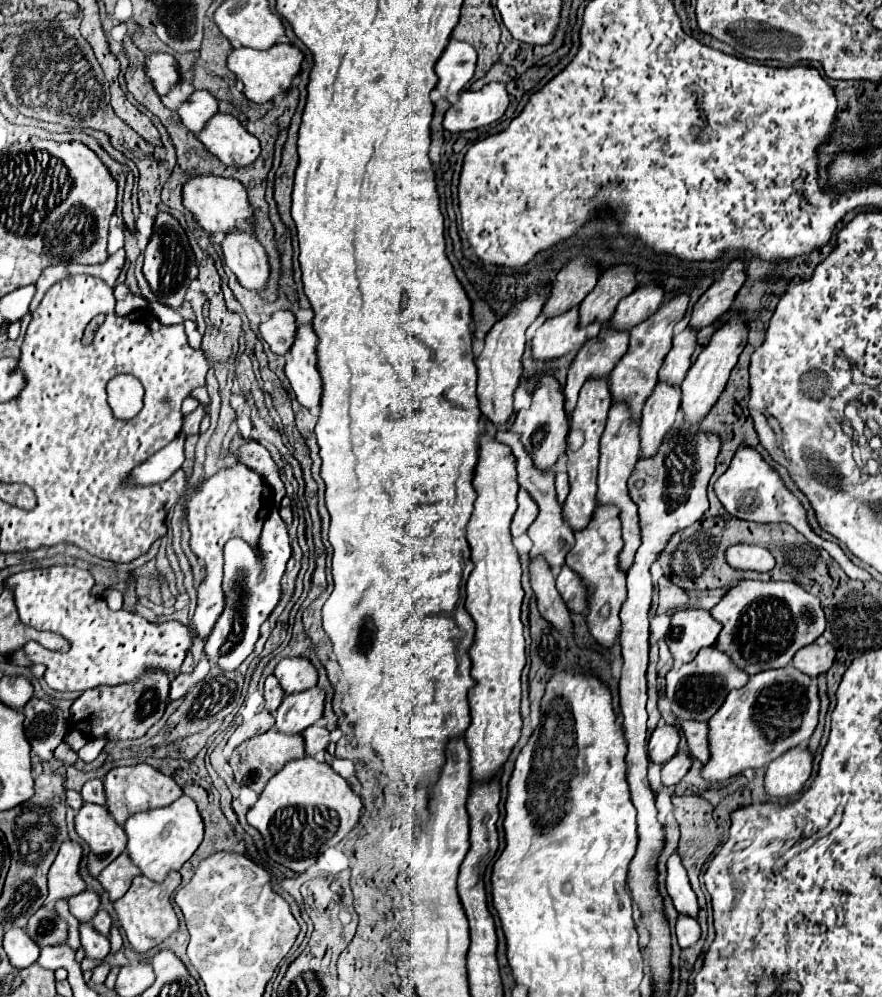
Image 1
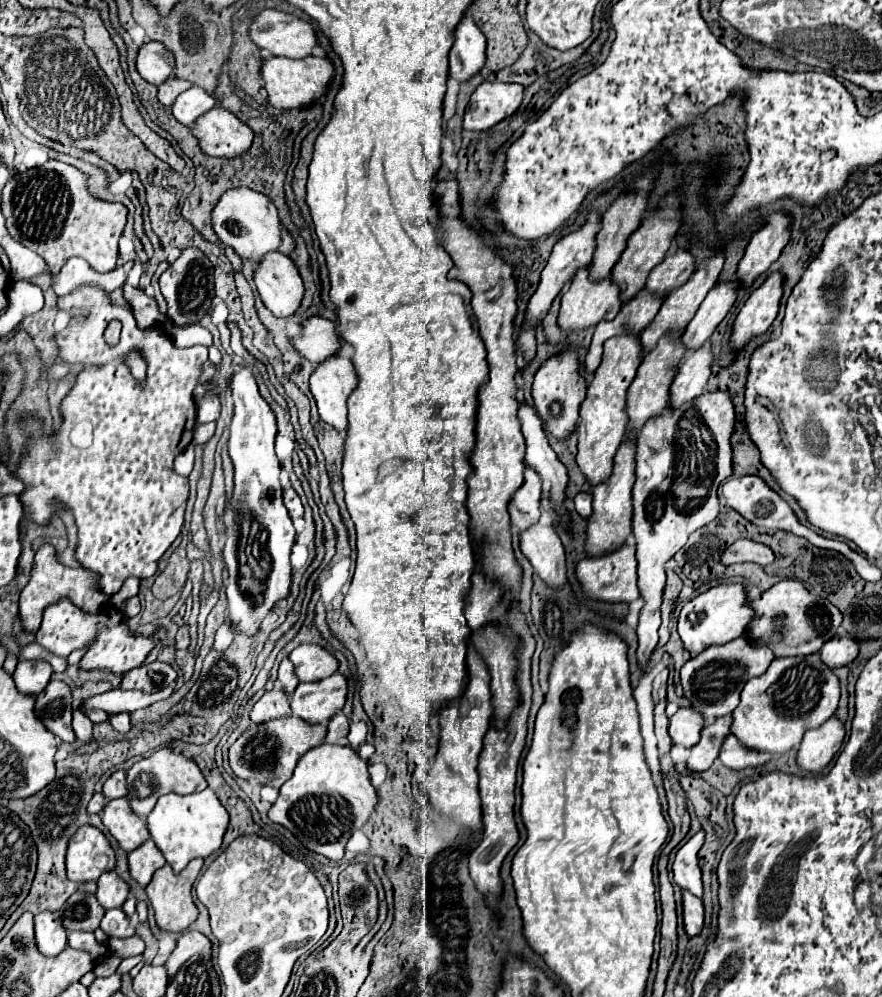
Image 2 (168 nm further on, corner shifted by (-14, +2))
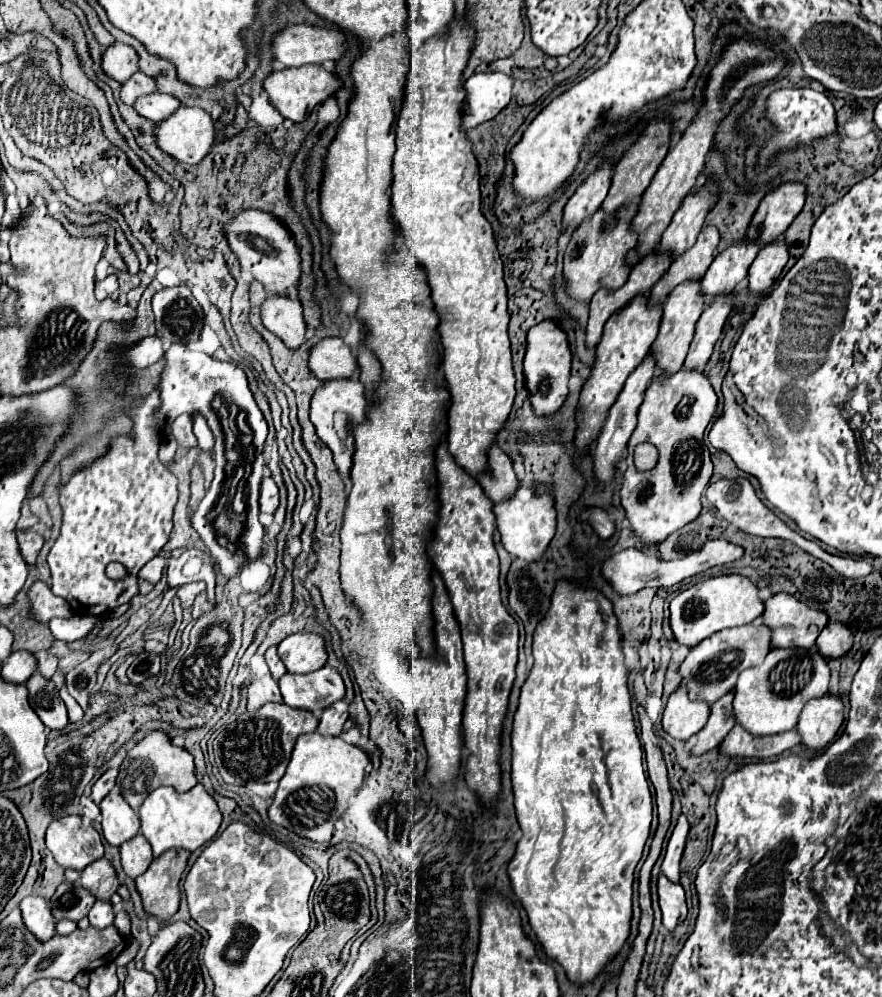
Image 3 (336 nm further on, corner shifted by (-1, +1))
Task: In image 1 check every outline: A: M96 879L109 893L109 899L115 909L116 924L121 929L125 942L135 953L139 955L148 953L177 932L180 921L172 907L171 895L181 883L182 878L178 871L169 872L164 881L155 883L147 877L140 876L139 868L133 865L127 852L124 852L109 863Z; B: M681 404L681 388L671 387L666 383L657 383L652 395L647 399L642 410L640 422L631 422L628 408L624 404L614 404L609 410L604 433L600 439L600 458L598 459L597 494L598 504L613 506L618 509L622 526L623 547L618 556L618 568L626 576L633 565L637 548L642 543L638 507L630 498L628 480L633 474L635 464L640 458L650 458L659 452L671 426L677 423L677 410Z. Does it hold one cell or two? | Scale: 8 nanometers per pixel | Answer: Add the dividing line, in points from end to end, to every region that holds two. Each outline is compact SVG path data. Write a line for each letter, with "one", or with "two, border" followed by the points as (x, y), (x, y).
A: two, border (139, 876), (136, 876), (130, 882), (128, 889), (113, 902)
B: two, border (640, 422), (638, 425), (640, 457)

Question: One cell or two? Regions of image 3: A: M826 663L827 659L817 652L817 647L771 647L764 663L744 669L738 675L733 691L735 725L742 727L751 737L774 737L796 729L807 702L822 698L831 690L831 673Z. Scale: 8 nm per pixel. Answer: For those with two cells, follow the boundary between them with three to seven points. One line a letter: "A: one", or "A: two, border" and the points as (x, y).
A: one

